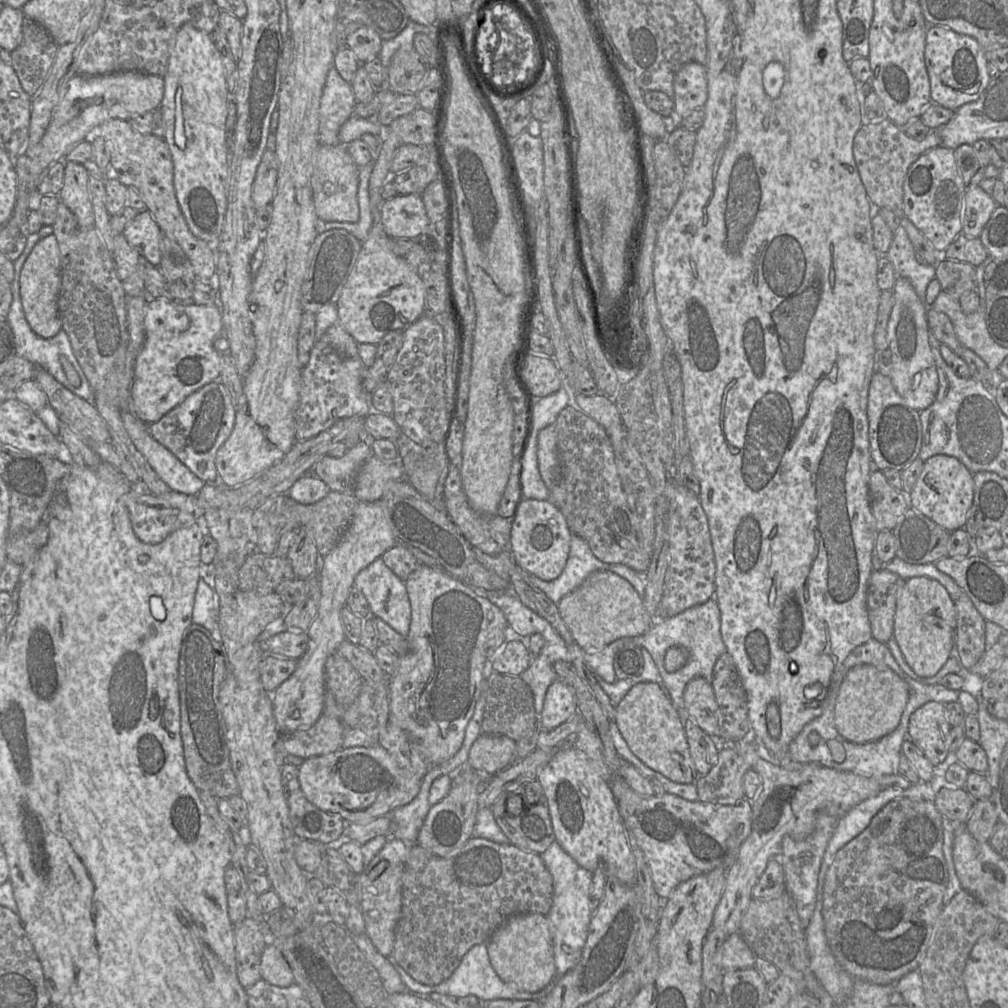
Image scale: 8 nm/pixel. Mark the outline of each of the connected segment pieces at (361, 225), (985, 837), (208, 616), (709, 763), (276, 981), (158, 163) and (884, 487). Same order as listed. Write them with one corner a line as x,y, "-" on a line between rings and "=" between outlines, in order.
373,162
359,167
358,203
360,216
357,222
330,222
321,219
316,221
316,230
324,232
330,229
344,229
360,242
363,242
372,226
371,203
369,196
369,178
373,169
=
992,799
975,800
965,827
977,841
989,842
997,822
=
201,577
194,595
191,622
204,627
216,640
219,640
218,615
218,596
214,588
=
690,717
686,719
684,728
696,771
699,776
705,776
717,763
719,749
712,737
705,733
=
268,943
260,963
261,978
278,987
289,987
295,983
292,970
285,960
279,946
=
110,119
102,123
86,138
92,142
102,137
110,157
112,175
126,187
135,189
143,199
146,210
162,230
164,236
177,243
190,261
197,281
210,283
217,290
216,255
214,244
196,238
189,230
179,207
174,188
174,165
168,144
154,134
141,134
127,120
=
873,470
869,478
869,496
871,511
878,531
891,531
904,513
910,508
907,495
897,491
887,481
882,470

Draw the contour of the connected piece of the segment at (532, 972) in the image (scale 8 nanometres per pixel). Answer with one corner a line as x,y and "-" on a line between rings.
539,913
516,914
509,917
487,940
492,967
506,983
531,993
544,989
554,978
555,959
550,923

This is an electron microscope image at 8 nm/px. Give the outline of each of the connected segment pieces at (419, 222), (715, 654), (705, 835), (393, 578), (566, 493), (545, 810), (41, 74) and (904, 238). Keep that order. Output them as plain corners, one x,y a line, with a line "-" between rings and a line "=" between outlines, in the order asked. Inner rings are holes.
397,195
380,205
383,229
390,238
417,240
430,223
421,195
=
714,598
690,607
673,617
656,619
644,634
633,638
636,639
638,647
650,653
676,710
686,710
683,693
687,683
700,677
711,682
715,662
726,652
720,633
720,611
-
672,647
682,648
688,657
681,669
668,672
664,666
664,657
666,651
=
585,722
573,737
573,745
583,753
598,774
608,782
618,804
623,823
635,837
648,864
659,897
668,899
682,882
718,867
729,868
736,861
741,845
752,829
751,801
717,805
688,801
677,795
642,796
607,766
599,743
=
381,558
356,575
354,586
367,599
373,617
381,619
407,637
411,622
411,605
405,582
400,580
=
570,405
559,413
554,425
562,480
552,490
549,502
558,507
571,533
583,538
598,560
646,572
650,555
638,539
637,523
627,504
612,442
605,430
576,406
=
537,780
525,781
519,783
513,791
508,792
521,797
523,810
518,815
508,814
506,811
507,795
502,793
490,807
496,823
508,838
510,844
521,850
541,855
556,841
547,799
541,784
=
27,16
22,21
22,33
22,44
11,51
11,66
33,98
49,74
59,45
44,26
=
900,225
893,232
891,246
889,250
884,254
884,256
892,263
898,277
905,278
910,282
919,299
924,304
927,286
933,279
935,279
936,266
921,264
917,260
913,244
902,225

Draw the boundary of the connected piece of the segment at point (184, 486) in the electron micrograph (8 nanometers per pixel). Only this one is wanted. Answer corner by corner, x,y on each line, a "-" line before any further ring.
132,368
128,388
129,407
126,411
121,411
123,424
131,441
170,491
185,495
197,495
207,483
199,479
171,452
159,444
150,435
148,426
139,421
131,411
130,396
133,374

